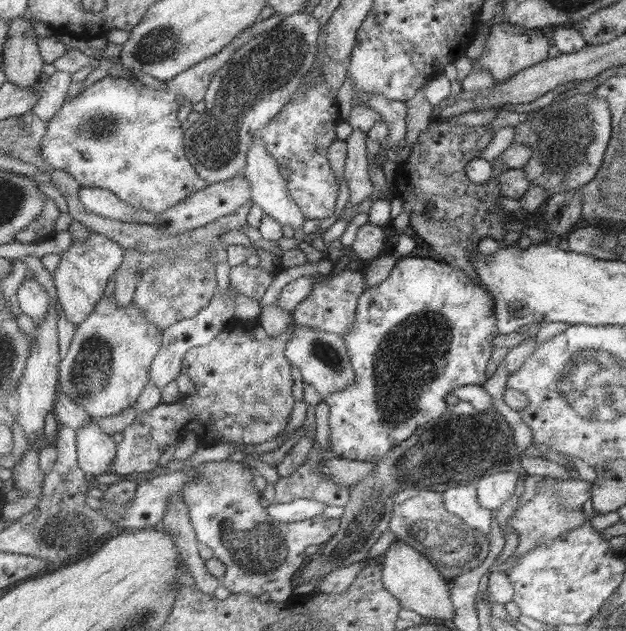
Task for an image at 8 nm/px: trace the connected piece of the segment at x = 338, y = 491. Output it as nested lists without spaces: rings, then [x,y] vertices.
[[[310,449],[305,461],[300,464],[290,475],[278,477],[274,482],[274,502],[290,501],[295,497],[309,497],[312,500],[322,502],[326,506],[344,506],[349,497],[346,485],[338,485],[336,481],[326,479],[320,471],[318,464],[322,462],[322,456],[316,449]]]

